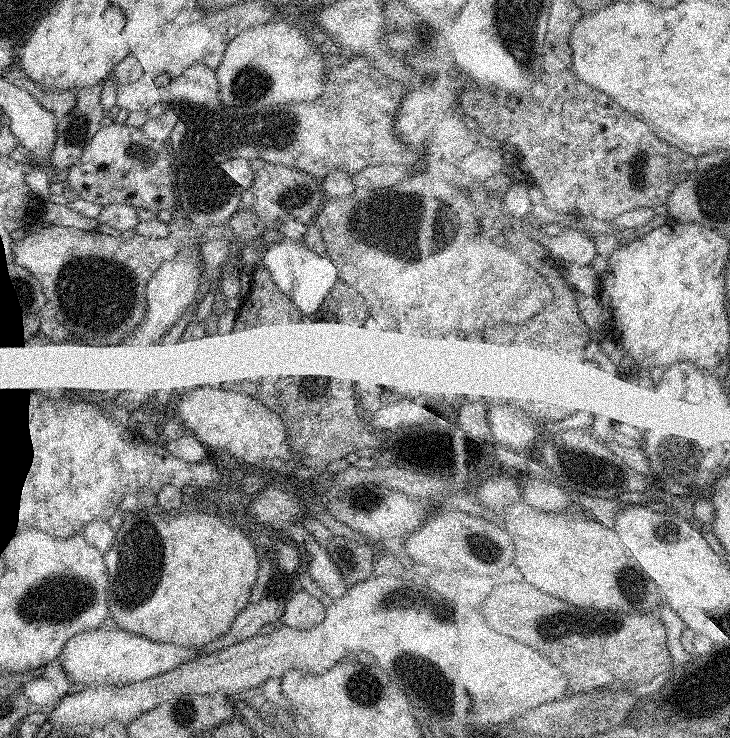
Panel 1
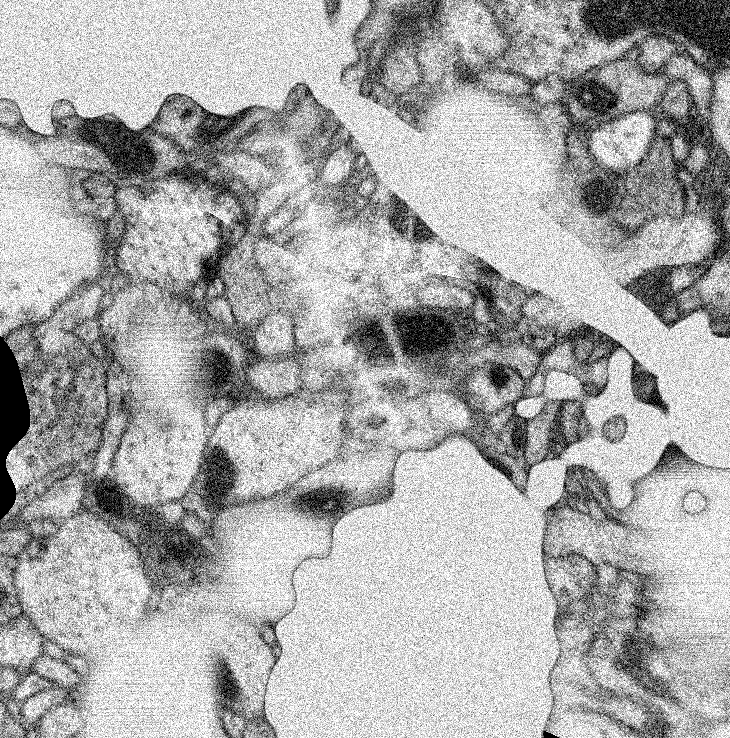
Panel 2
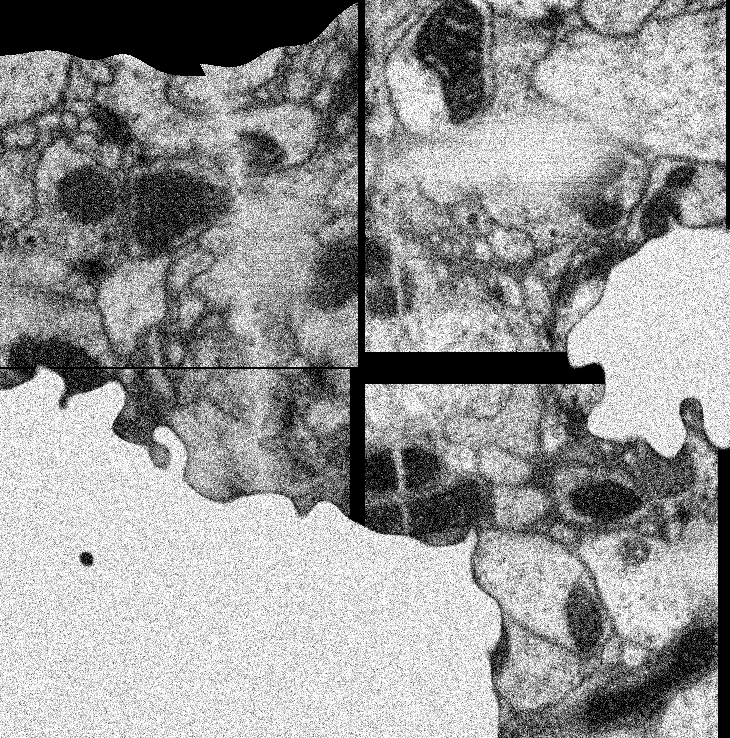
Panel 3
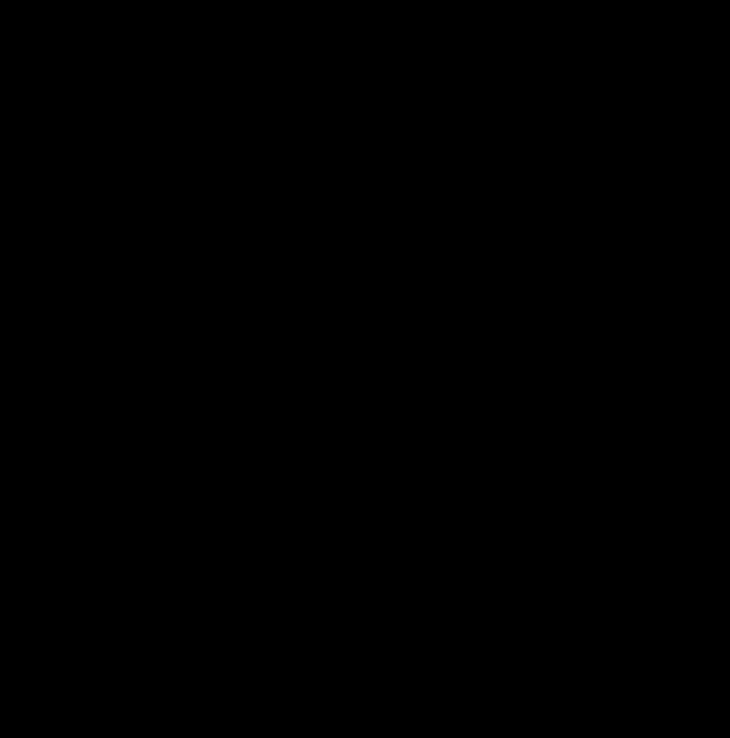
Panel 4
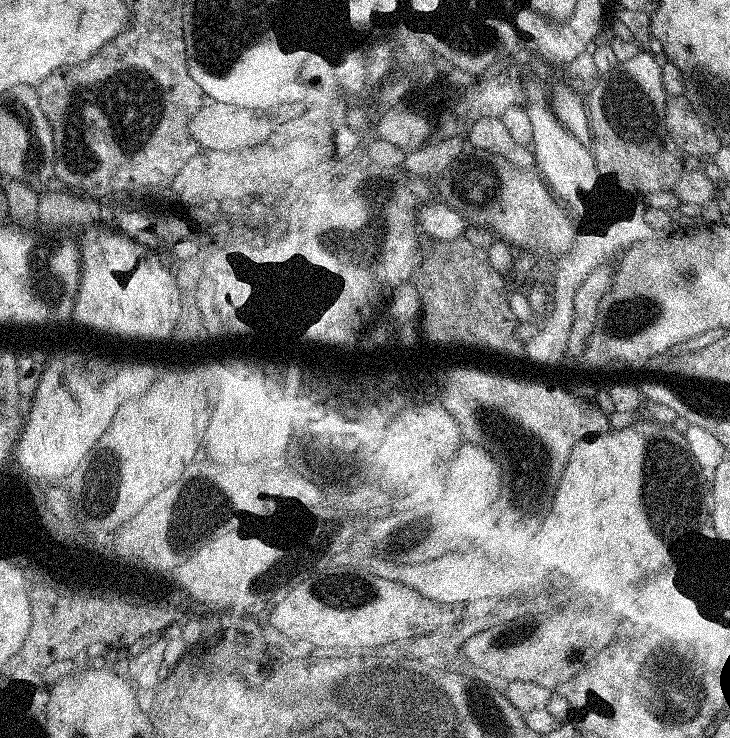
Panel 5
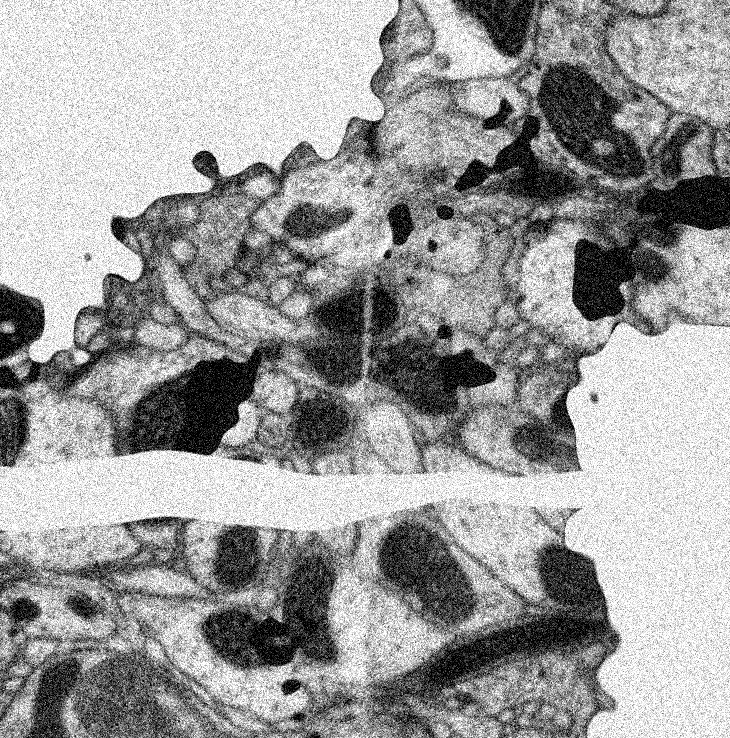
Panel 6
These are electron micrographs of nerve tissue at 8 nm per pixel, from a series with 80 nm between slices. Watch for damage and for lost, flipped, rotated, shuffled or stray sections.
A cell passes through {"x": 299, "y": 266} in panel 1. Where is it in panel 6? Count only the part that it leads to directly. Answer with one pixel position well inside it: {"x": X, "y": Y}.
{"x": 260, "y": 187}

